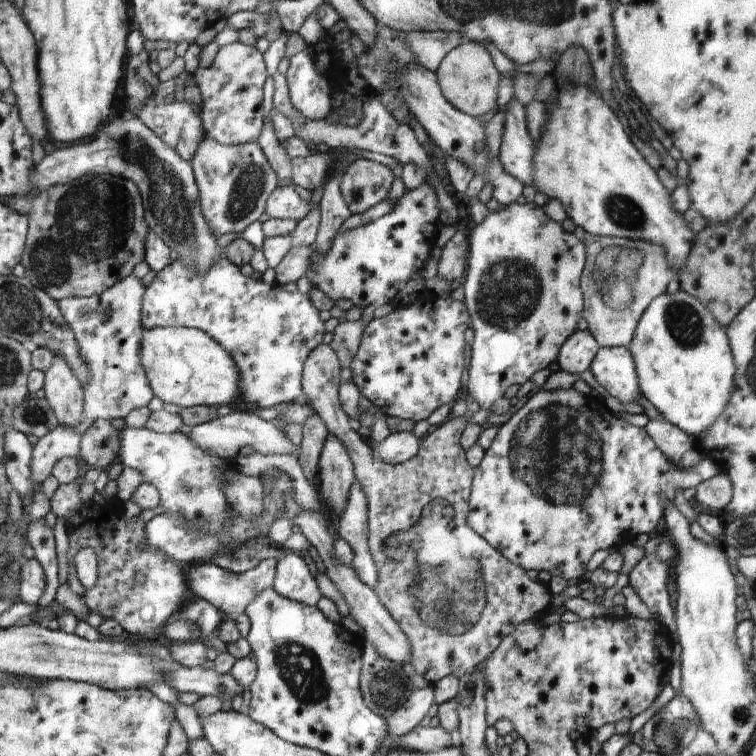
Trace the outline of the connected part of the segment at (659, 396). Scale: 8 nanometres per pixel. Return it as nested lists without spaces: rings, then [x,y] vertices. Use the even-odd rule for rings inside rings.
[[[682,289],[673,294],[662,293],[653,298],[642,313],[630,348],[640,378],[640,390],[652,406],[658,410],[661,418],[686,431],[690,438],[700,435],[722,412],[731,398],[736,372],[726,328],[710,314],[709,309]]]

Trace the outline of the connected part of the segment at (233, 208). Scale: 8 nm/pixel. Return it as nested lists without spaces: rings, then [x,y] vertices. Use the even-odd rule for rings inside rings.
[[[205,137],[191,160],[193,172],[200,189],[201,211],[209,227],[217,234],[242,233],[265,212],[269,196],[278,187],[277,172],[256,141],[241,145],[223,145]]]

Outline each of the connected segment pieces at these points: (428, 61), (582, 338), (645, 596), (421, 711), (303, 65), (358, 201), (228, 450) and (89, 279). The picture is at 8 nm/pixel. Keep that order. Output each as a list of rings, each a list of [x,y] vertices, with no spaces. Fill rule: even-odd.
[[[410,31],[405,33],[405,44],[412,49],[416,62],[436,73],[441,60],[464,40],[456,31]]]
[[[586,328],[573,332],[561,346],[558,353],[558,366],[568,374],[579,375],[588,366],[592,366],[599,350],[600,346],[592,332]]]
[[[650,536],[643,546],[645,555],[630,571],[629,585],[634,588],[640,600],[648,606],[651,614],[658,614],[659,620],[675,633],[677,624],[670,608],[670,596],[666,588],[668,568],[656,558],[658,538]]]
[[[432,685],[423,689],[414,689],[400,708],[390,711],[389,715],[384,718],[388,724],[388,734],[397,738],[414,730],[428,714],[430,706],[434,703],[433,698]]]
[[[307,48],[290,57],[285,77],[290,100],[296,111],[310,120],[322,121],[332,110],[332,88],[330,84],[326,84],[326,78],[318,69],[318,64],[314,66]]]
[[[358,157],[343,172],[339,187],[346,206],[355,215],[382,202],[394,179],[388,166]]]
[[[235,411],[219,417],[218,420],[195,425],[188,436],[200,448],[211,450],[228,462],[231,462],[244,446],[252,446],[256,452],[264,455],[286,453],[293,460],[299,460],[301,453],[301,448],[292,444],[291,439],[277,427],[274,421],[265,421],[252,413]]]
[[[102,173],[85,175],[70,183],[45,188],[38,196],[6,197],[10,208],[29,217],[25,250],[20,262],[26,270],[26,280],[58,302],[70,297],[101,295],[102,291],[108,291],[113,284],[128,278],[134,266],[145,260],[144,238],[148,238],[150,232],[141,193],[136,186],[124,177]]]

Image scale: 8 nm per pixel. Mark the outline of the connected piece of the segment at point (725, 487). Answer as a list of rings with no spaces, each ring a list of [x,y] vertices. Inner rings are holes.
[[[720,472],[711,479],[701,482],[697,488],[695,498],[710,510],[723,510],[733,497],[733,486],[726,474]]]

